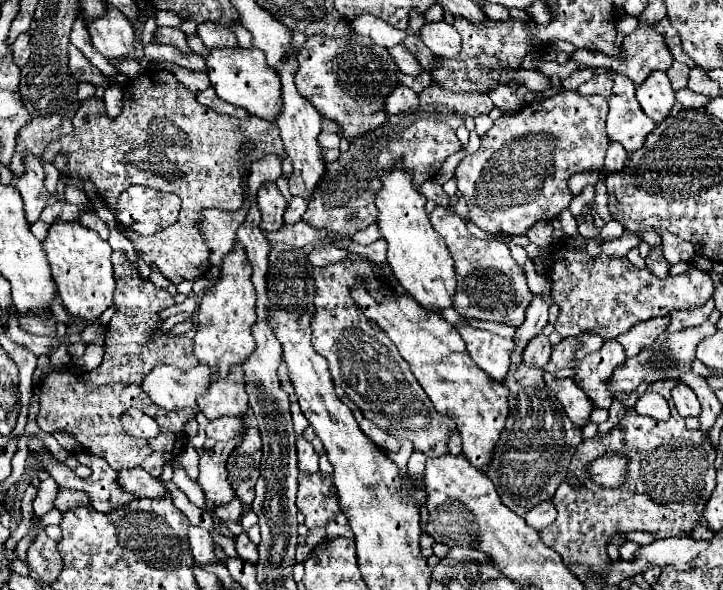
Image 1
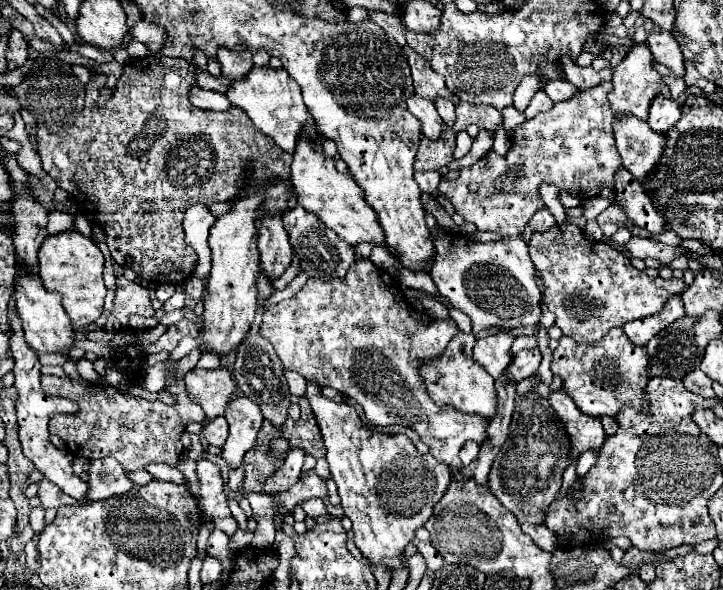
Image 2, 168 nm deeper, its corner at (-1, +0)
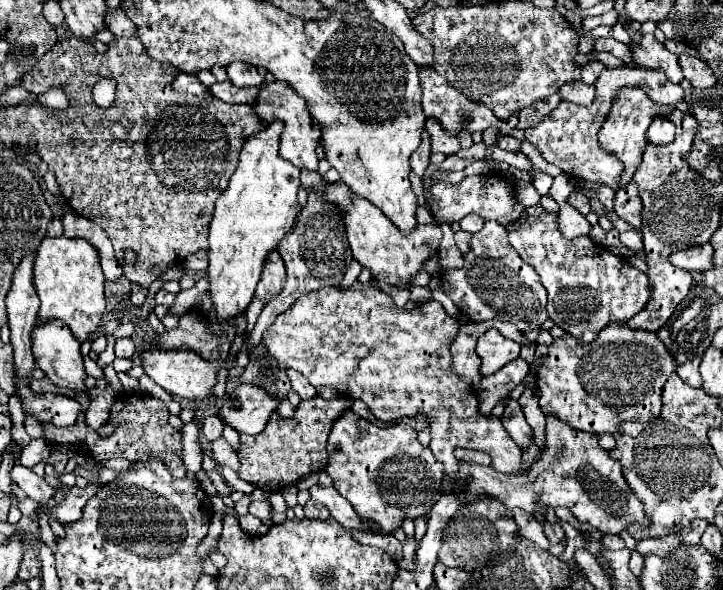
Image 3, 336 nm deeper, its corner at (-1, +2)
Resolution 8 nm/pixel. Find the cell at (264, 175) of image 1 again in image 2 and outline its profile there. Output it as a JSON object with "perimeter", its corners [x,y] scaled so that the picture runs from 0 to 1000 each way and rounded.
{"perimeter":[[[266,346],[257,359],[254,359],[254,397],[257,397],[257,410],[271,424],[274,431],[274,444],[268,454],[268,468],[274,471],[285,471],[290,461],[290,420],[288,420],[288,390],[296,380],[296,366],[290,363],[288,349],[282,346]]]}

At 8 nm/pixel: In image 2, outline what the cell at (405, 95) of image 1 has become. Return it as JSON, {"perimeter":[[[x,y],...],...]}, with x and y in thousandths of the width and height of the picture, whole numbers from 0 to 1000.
{"perimeter":[[[567,163],[564,166],[564,186],[578,197],[578,203],[584,207],[584,224],[586,231],[592,231],[595,237],[606,237],[609,234],[609,224],[611,224],[611,200],[609,193],[603,190],[600,176],[589,166],[581,166],[581,163]]]}

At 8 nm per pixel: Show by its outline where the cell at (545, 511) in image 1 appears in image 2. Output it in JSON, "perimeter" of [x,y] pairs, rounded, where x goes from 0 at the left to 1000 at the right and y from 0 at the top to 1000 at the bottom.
{"perimeter":[[[726,885],[721,888],[721,897],[744,922],[744,929],[752,929],[755,936],[769,932],[769,908],[755,892],[739,892],[739,888]]]}

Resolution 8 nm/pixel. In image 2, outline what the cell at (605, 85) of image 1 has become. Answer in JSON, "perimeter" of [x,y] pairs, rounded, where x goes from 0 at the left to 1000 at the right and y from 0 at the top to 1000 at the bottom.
{"perimeter":[[[783,105],[780,108],[780,122],[783,122],[783,132],[802,153],[813,153],[835,136],[846,136],[846,115],[833,115],[833,119],[822,119],[819,112],[816,115],[802,115],[791,105]]]}

